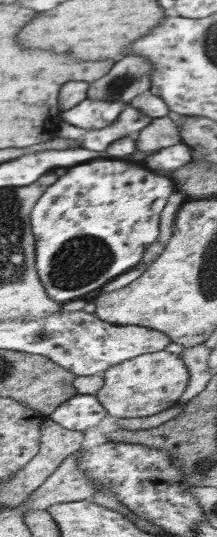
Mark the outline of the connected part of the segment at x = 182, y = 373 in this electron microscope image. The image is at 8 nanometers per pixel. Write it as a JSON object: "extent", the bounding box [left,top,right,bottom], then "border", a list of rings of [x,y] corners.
{"extent":[96,350,191,419],"border":[[[162,350],[142,354],[112,366],[104,377],[105,384],[96,397],[106,407],[108,414],[119,419],[143,418],[159,414],[179,404],[181,396],[187,391],[191,371],[181,354],[172,354]]]}

